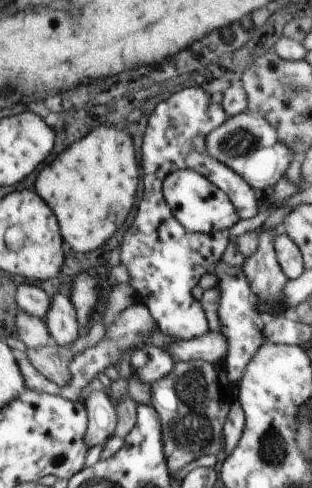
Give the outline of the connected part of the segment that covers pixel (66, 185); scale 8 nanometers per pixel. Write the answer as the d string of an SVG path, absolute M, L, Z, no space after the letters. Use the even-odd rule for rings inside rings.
M100 125L78 143L72 143L66 153L60 155L52 165L43 167L36 179L35 189L42 193L42 199L54 205L54 213L58 213L58 219L62 221L62 237L66 237L66 245L76 253L86 253L100 247L124 223L128 211L134 207L136 185L138 169L128 133L108 125Z

